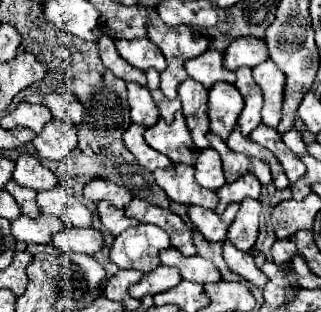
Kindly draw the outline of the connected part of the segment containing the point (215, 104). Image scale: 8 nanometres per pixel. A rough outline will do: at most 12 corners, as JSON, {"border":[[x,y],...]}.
{"border":[[230,83],[208,91],[210,131],[224,141],[244,107]]}

